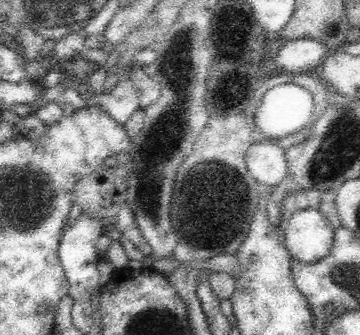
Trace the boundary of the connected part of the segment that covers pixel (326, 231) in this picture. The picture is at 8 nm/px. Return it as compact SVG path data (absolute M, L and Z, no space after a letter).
M318 208L294 212L283 230L283 244L291 257L311 264L328 256L335 234L335 228L328 222Z

